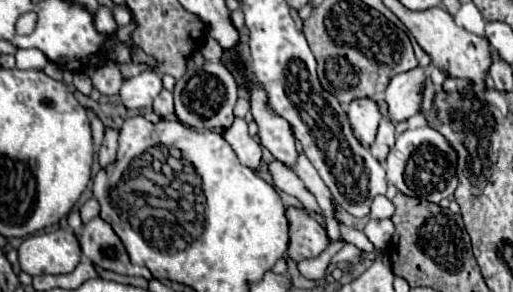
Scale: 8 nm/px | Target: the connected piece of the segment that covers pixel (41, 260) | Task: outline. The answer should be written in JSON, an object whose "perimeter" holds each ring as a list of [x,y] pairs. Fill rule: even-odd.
{"perimeter":[[[63,228],[25,238],[17,252],[21,270],[31,276],[73,272],[81,258],[75,234]]]}

